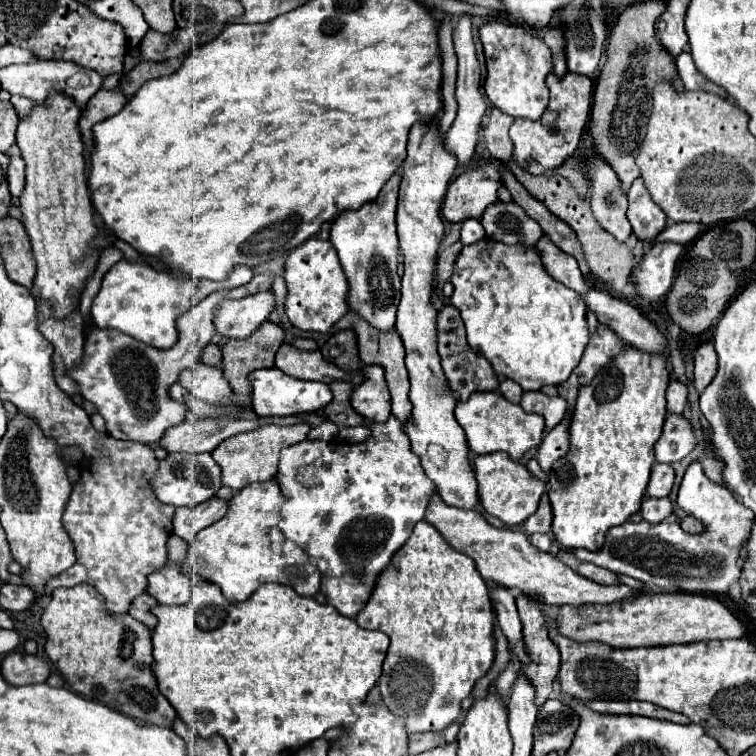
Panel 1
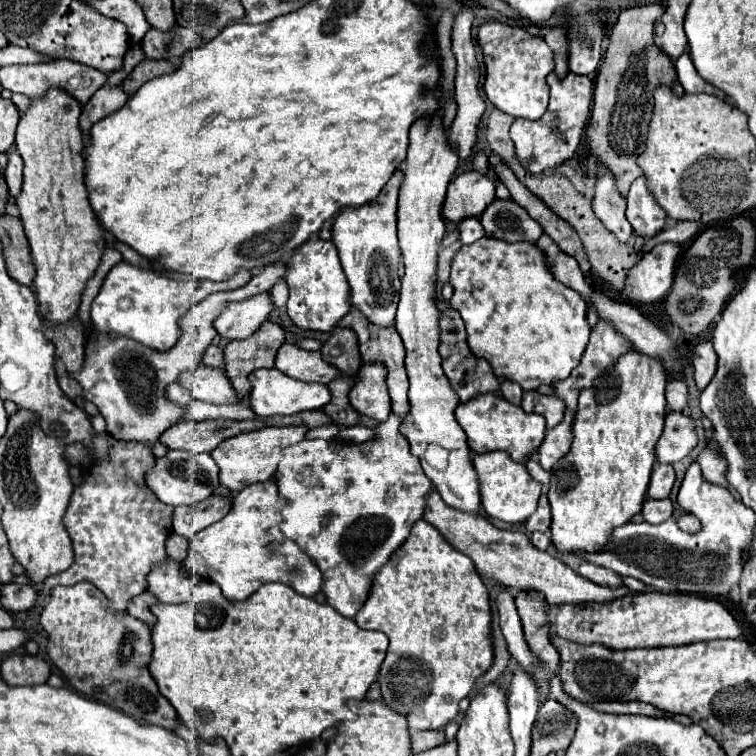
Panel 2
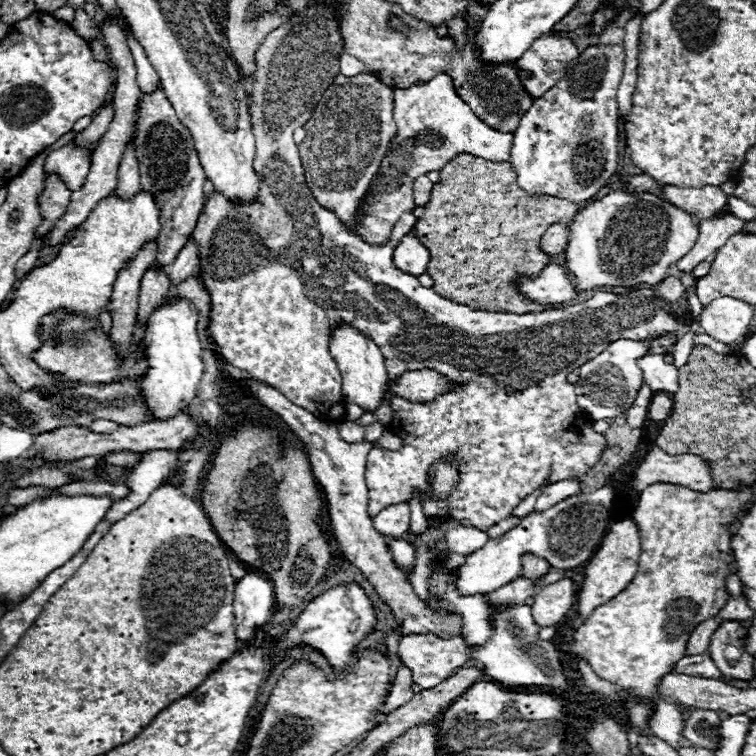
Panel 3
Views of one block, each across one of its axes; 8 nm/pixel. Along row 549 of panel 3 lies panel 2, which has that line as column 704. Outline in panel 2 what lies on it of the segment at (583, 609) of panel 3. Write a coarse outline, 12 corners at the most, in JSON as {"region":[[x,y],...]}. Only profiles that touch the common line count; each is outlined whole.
{"region":[[662,592],[560,604],[554,630],[610,650],[738,638],[718,600]]}

